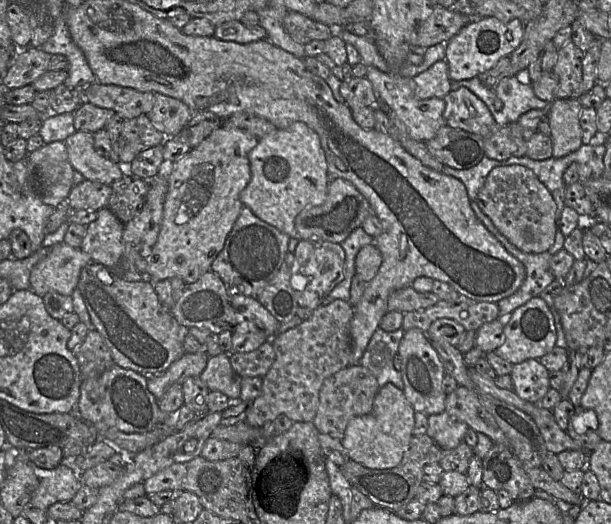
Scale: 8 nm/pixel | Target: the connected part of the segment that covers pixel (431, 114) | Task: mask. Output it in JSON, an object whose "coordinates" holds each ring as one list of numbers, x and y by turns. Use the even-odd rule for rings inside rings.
{"coordinates":[[374,66,367,67,366,77,372,83,378,101,386,110,391,110,397,115,407,127,412,139,427,142,446,125,443,118,445,101,442,98,418,99,414,93,413,78,404,77,398,73,385,73]]}

